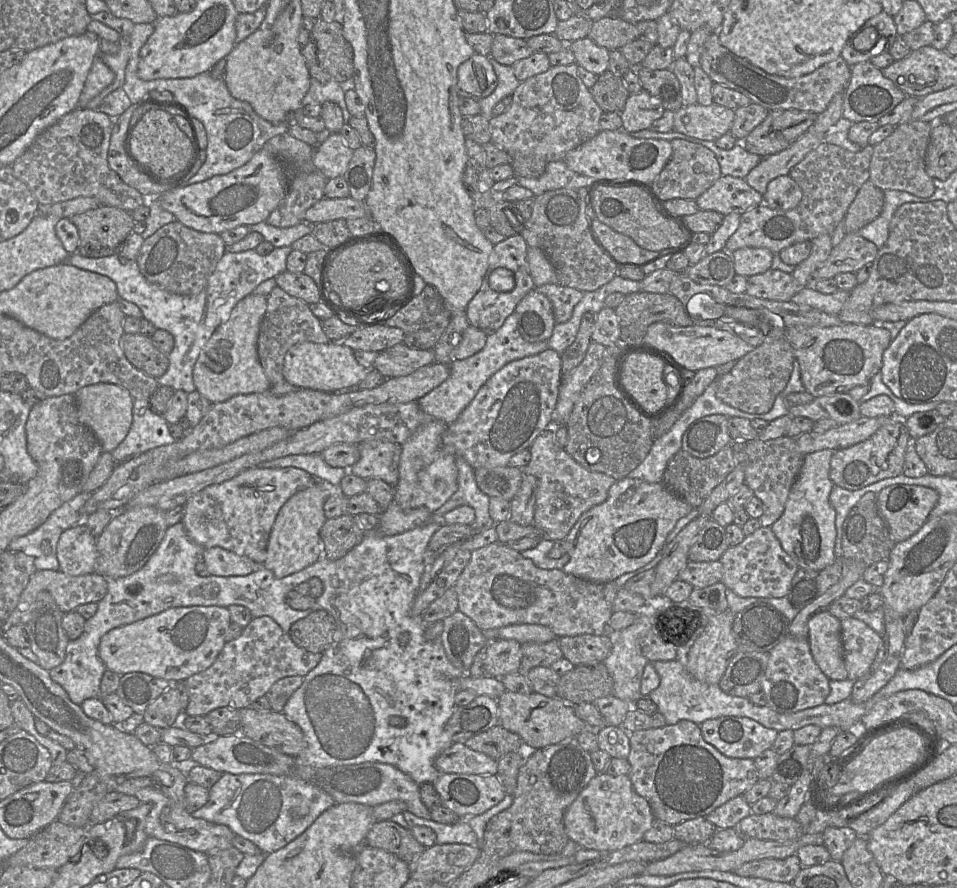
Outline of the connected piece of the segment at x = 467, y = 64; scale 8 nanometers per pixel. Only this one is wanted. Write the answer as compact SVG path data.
M473 54L457 70L457 94L461 98L479 101L489 96L497 86L497 76L489 58Z

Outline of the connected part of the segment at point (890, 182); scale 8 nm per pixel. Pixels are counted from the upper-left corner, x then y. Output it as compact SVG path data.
M909 120L895 126L893 132L873 146L869 166L869 181L882 191L905 191L918 197L931 197L935 192L933 179L925 170L925 156L932 123Z

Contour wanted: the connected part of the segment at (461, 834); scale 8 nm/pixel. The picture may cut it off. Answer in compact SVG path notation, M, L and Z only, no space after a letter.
M409 810L402 812L405 820L411 826L426 826L436 834L436 844L467 844L479 847L479 840L476 833L465 820L459 820L454 824L443 824L432 819L420 818Z

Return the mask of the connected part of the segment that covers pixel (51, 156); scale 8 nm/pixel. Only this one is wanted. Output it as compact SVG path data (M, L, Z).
M77 107L43 131L10 165L13 175L28 187L40 206L48 206L81 196L94 198L100 206L117 207L127 212L145 205L147 198L124 183L107 162L113 124L114 119L105 113Z

